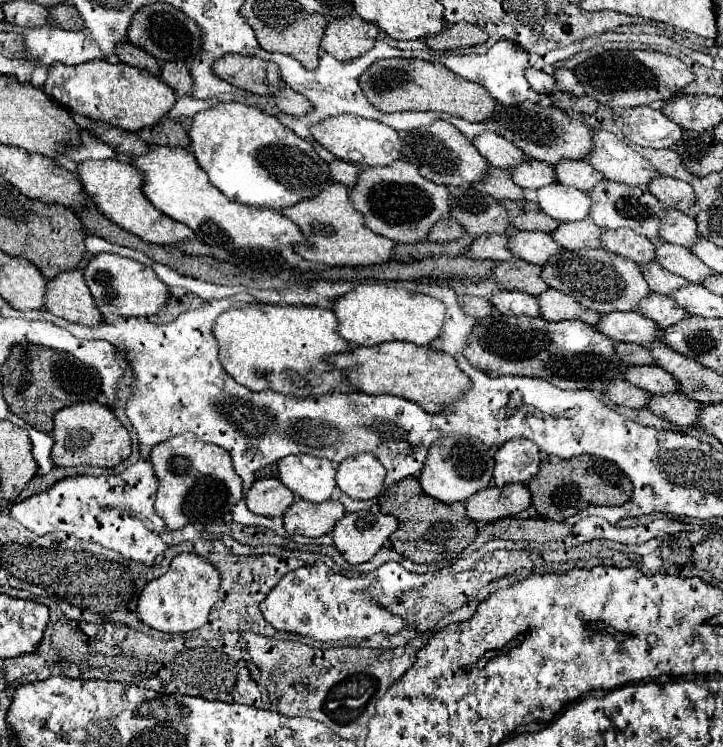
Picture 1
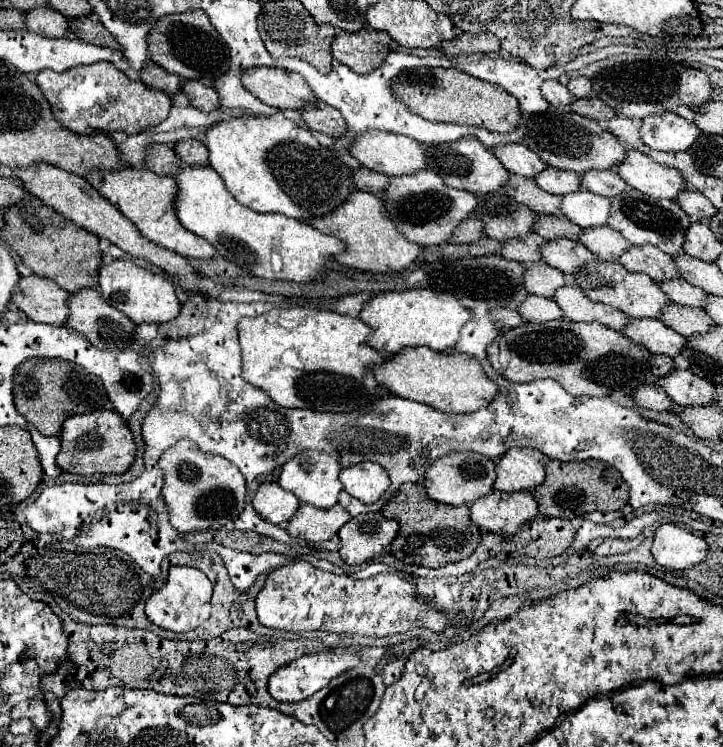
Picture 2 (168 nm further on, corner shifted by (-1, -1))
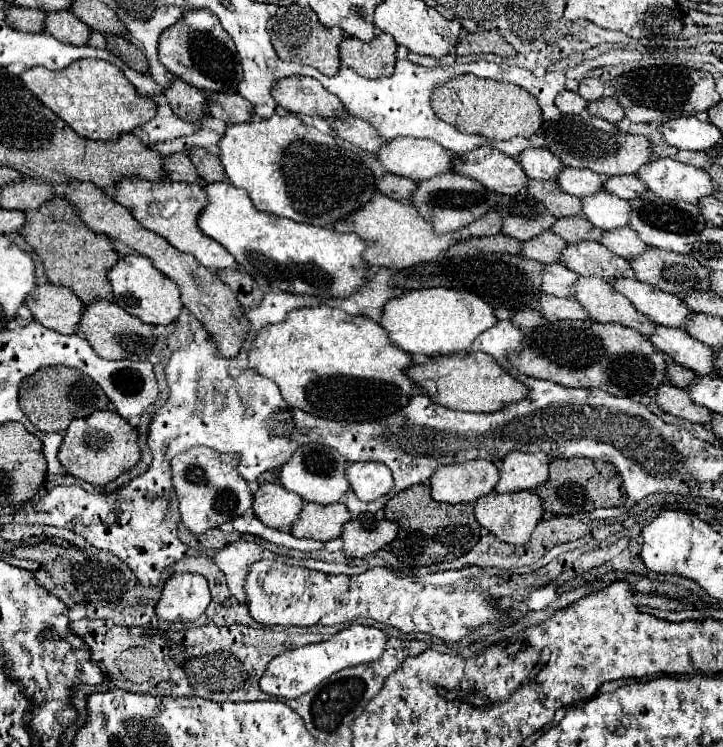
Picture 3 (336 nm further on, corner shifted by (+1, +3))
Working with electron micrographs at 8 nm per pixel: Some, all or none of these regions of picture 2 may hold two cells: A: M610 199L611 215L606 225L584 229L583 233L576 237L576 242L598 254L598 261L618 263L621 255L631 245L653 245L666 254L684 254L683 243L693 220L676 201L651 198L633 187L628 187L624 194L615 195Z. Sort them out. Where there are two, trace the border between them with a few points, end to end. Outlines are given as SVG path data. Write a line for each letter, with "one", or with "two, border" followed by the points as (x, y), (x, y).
A: two, border (605, 225), (616, 229), (631, 244)

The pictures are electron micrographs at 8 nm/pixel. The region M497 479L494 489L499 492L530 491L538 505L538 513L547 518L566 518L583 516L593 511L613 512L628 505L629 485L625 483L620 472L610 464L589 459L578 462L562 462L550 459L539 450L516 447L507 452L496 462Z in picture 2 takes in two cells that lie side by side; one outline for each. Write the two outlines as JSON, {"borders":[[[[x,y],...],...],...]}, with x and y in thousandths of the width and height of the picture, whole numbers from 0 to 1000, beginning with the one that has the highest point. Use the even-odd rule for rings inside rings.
{"borders":[[[[714,598],[686,618],[687,641],[683,655],[690,659],[736,659],[755,639],[755,624],[761,613],[737,600]]],[[[761,614],[755,624],[754,643],[734,660],[743,672],[747,689],[791,695],[820,684],[848,685],[860,681],[869,676],[870,649],[852,627],[828,616],[777,618]]]]}

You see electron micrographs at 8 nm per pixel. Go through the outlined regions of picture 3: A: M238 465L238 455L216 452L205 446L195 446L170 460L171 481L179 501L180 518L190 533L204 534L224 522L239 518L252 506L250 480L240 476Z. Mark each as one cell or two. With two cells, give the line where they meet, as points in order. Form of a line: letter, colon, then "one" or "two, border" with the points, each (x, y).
A: one

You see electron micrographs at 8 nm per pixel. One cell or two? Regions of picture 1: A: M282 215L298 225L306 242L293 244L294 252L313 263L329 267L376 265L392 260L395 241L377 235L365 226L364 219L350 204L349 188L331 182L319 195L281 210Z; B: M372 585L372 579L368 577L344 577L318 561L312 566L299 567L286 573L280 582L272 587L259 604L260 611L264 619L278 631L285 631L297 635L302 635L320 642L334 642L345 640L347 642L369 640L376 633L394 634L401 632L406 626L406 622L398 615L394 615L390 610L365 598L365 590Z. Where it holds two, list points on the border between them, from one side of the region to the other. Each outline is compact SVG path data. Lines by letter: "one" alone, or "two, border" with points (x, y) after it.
A: one
B: one

